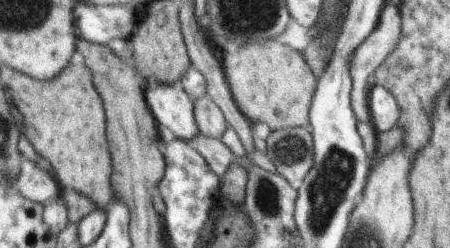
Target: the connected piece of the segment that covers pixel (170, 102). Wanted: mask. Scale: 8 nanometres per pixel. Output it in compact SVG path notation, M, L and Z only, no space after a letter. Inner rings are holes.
M180 80L172 85L156 81L145 90L158 124L166 127L176 139L188 142L197 138L198 127L192 113L192 101L188 99L189 93L181 86Z

